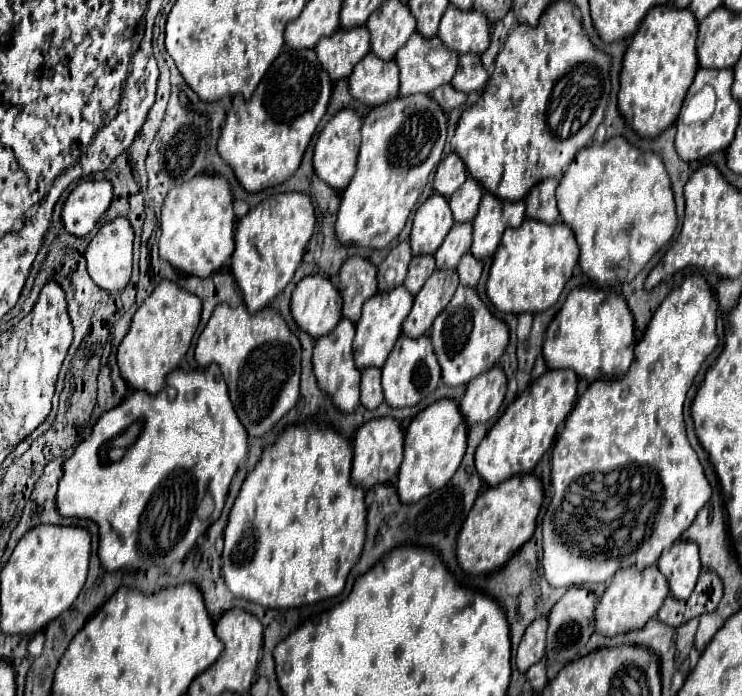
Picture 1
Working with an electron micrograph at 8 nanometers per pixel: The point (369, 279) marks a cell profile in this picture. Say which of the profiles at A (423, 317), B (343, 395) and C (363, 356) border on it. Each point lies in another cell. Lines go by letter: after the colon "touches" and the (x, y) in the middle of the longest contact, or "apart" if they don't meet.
A: apart
B: touches (349, 320)
C: touches (363, 304)

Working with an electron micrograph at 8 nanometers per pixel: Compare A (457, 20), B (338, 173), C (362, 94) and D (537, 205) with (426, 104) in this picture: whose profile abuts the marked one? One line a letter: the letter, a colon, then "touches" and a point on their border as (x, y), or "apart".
A: apart
B: touches (357, 154)
C: touches (383, 102)
D: apart

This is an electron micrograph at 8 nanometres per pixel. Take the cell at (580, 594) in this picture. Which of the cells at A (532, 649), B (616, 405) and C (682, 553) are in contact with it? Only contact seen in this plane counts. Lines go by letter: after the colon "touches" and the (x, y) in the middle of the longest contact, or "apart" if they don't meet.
A: touches (545, 637)
B: touches (577, 585)
C: apart

